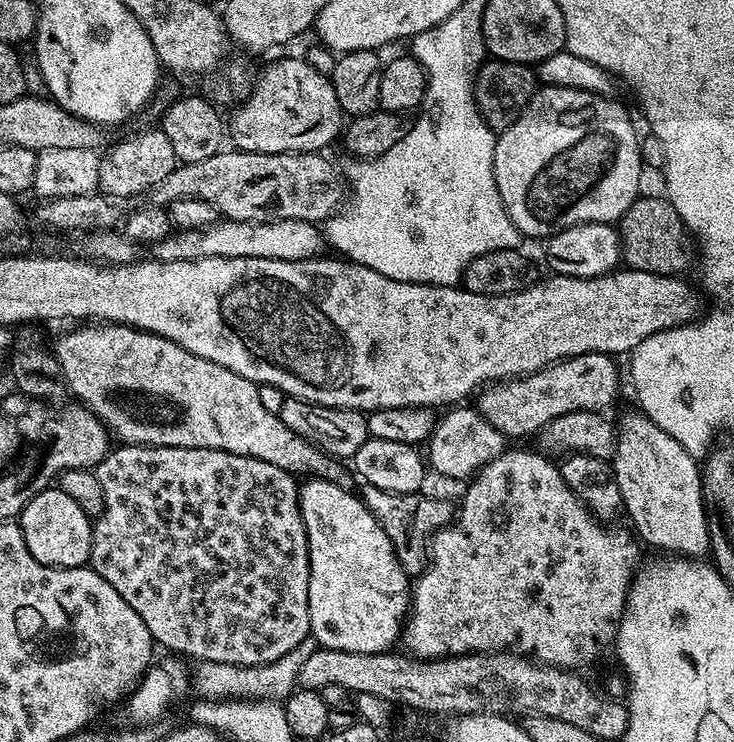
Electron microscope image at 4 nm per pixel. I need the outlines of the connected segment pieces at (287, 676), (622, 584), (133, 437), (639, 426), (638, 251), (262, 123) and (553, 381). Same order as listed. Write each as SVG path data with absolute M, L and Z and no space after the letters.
M309 636L290 650L282 658L278 658L269 664L258 666L238 666L237 664L223 664L222 662L210 662L205 660L197 663L194 668L194 688L200 691L201 697L218 700L274 700L283 702L296 691L300 679L300 671L311 654L316 652L318 645L316 640Z
M524 448L517 452L505 450L477 471L468 484L472 485L464 492L464 501L458 504L458 515L448 527L440 529L431 537L432 565L424 573L419 573L421 576L417 584L415 581L411 585L410 611L402 629L403 651L408 656L418 660L442 660L446 656L511 650L517 654L531 654L541 664L580 670L583 664L590 663L599 654L600 644L611 645L615 641L616 632L620 629L620 619L624 616L624 607L628 604L628 591L631 590L632 582L642 564L641 545L631 531L623 532L620 528L612 528L616 526L609 526L595 519L584 502L573 494L570 486L566 486L559 467L547 455L536 452L527 452Z
M96 322L91 326L76 326L73 332L68 332L61 338L57 344L54 344L56 360L60 364L60 375L64 377L64 382L69 393L72 392L77 396L79 403L83 407L89 408L90 411L99 418L108 429L113 437L116 436L121 445L125 444L149 444L151 448L161 448L162 446L182 446L183 448L213 448L214 450L226 450L230 454L242 454L250 458L258 458L262 462L270 462L270 466L278 466L282 470L293 474L301 474L308 478L319 478L322 480L343 481L344 468L339 459L335 456L329 456L328 453L316 448L306 438L302 438L298 434L294 434L294 430L286 427L286 422L280 420L279 415L270 410L266 410L266 406L262 406L262 402L258 398L257 385L251 384L246 378L242 378L242 374L234 374L234 370L226 370L226 366L218 366L214 362L210 362L206 358L198 358L198 354L190 354L190 350L186 350L182 346L178 346L174 342L170 342L166 338L155 335L150 332L141 332L140 329L131 327L123 322L118 324L110 324L107 322Z
M633 410L621 418L620 424L618 420L616 453L610 463L624 499L623 511L626 516L628 512L635 535L645 545L661 548L661 553L676 558L709 555L708 514L704 511L702 468L697 457L686 454L666 430L654 426L649 416Z
M641 195L630 206L630 210L626 210L626 214L618 222L618 231L622 245L622 260L627 267L649 272L650 274L658 274L659 276L680 276L692 264L694 237L682 222L678 210L674 210L674 206L663 195Z
M288 56L285 60L276 60L265 66L255 77L248 99L235 105L236 112L226 124L226 132L230 137L233 149L242 152L265 152L266 154L282 154L283 152L319 152L325 151L327 144L337 143L342 132L342 113L338 94L334 94L334 86L327 75L324 76L312 64L304 60L295 60Z
M591 352L570 356L566 360L549 364L541 372L517 376L507 382L493 382L479 393L478 409L505 438L511 436L535 437L554 418L575 412L603 413L616 400L620 392L620 372L607 352Z

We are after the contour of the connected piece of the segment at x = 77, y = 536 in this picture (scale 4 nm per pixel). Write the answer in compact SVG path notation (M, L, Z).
M59 486L43 488L38 495L30 498L18 517L26 546L38 562L55 568L82 568L89 563L92 555L93 521L84 513L82 506L70 498Z

